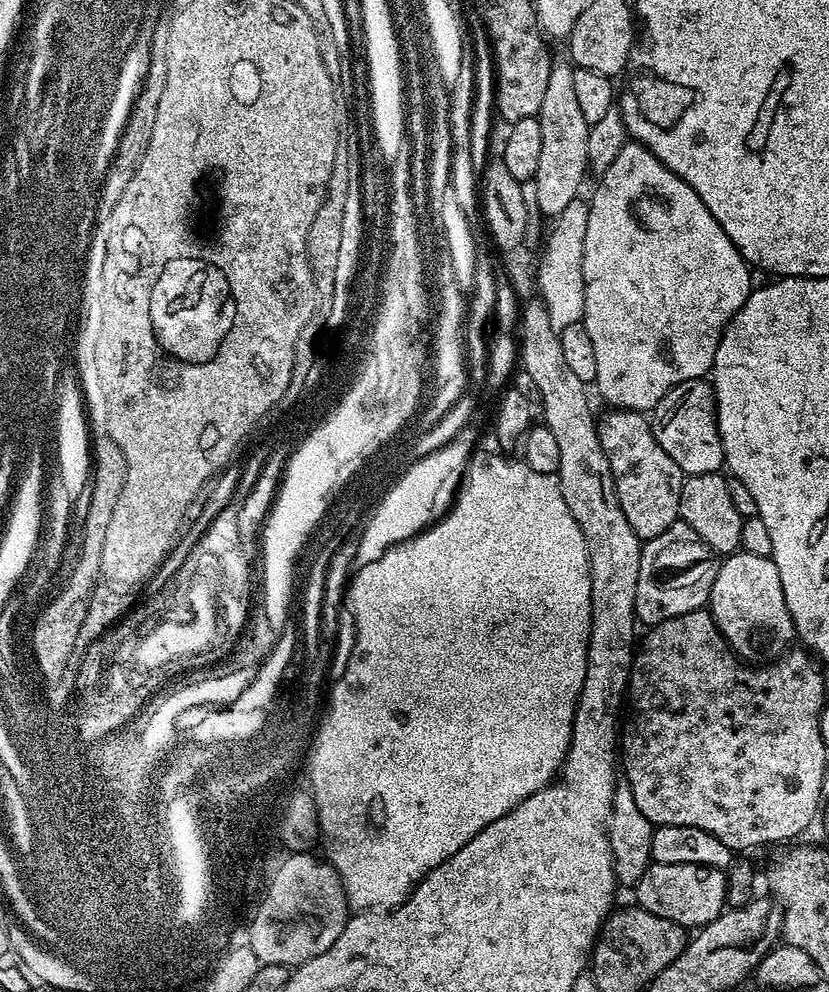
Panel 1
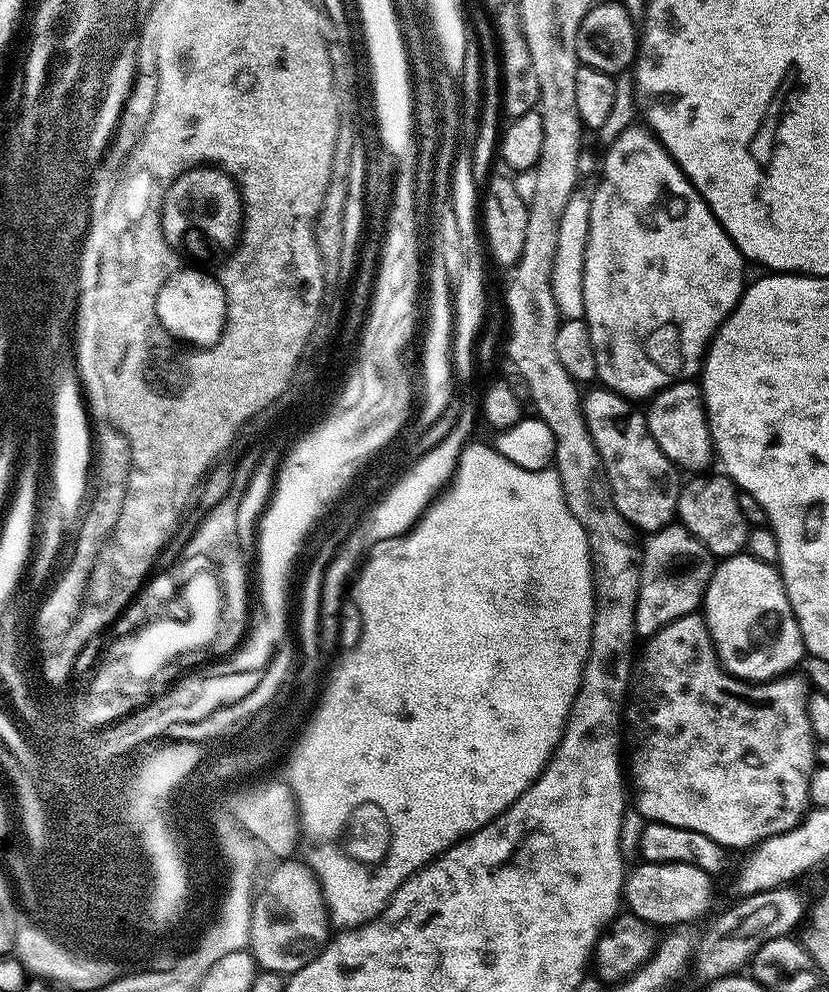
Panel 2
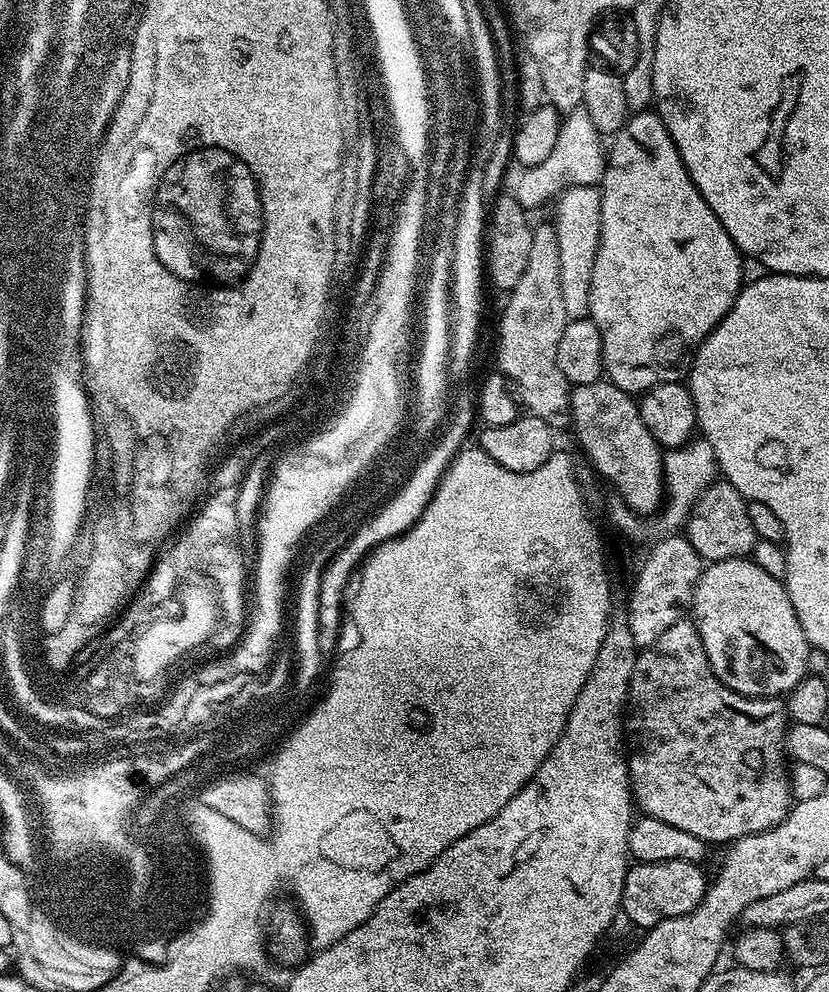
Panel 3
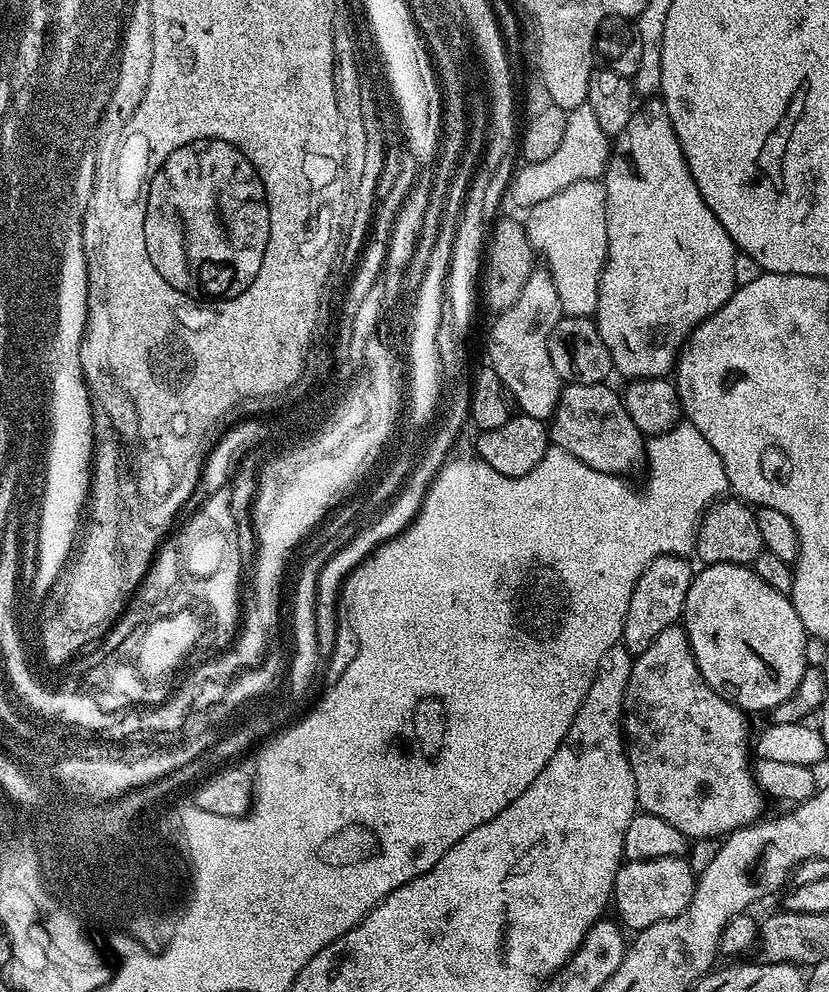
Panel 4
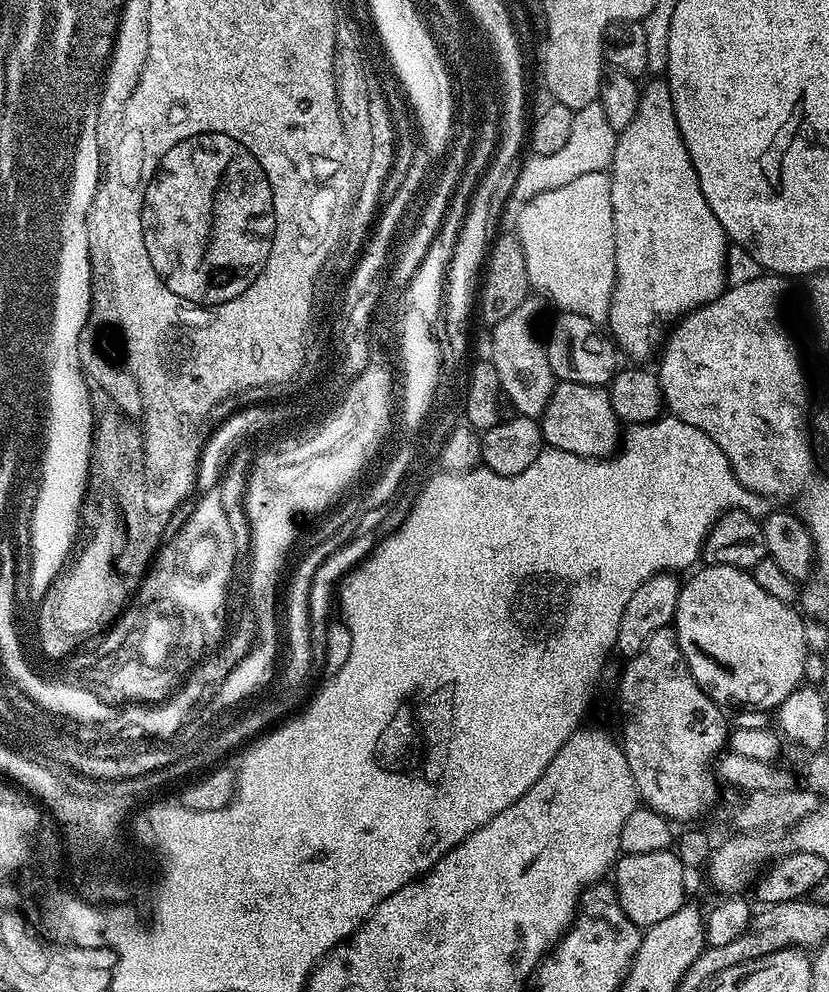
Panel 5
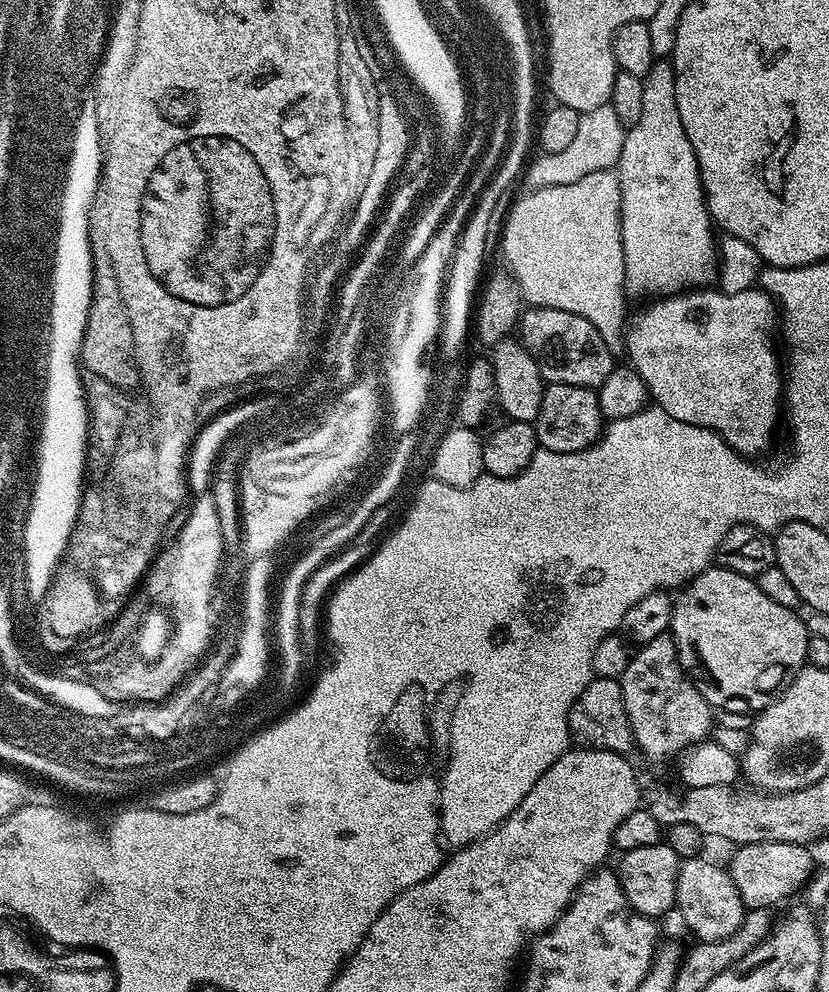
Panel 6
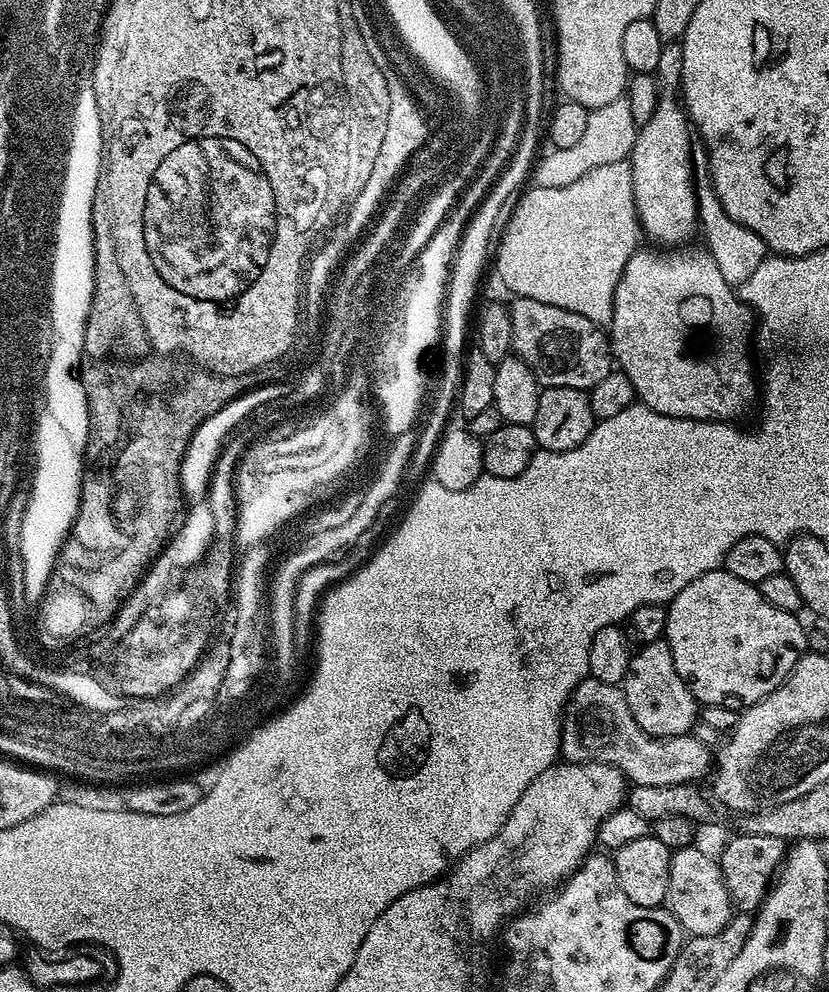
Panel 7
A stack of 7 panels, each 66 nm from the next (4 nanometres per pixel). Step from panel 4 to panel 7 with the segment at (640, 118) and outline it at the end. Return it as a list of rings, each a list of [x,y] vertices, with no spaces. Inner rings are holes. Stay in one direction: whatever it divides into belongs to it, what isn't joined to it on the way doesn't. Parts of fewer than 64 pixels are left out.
[[[665,43],[655,73],[658,106],[650,122],[639,125],[630,157],[634,206],[643,235],[660,246],[680,246],[698,232],[696,181],[692,167],[694,132],[681,100],[682,50],[679,43]]]

